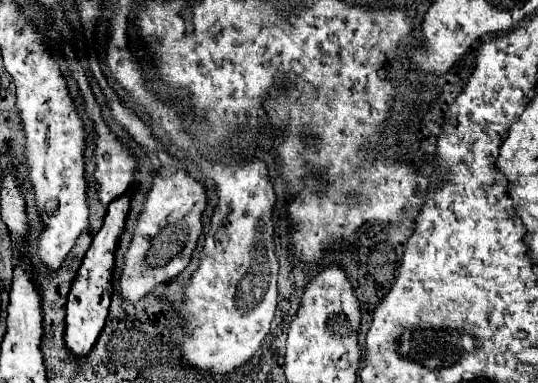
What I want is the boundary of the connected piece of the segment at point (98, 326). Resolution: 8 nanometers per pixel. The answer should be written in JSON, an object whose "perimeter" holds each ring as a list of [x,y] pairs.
{"perimeter":[[[128,193],[108,205],[104,227],[96,233],[92,247],[88,249],[88,253],[76,273],[76,279],[72,283],[68,303],[66,303],[64,345],[74,361],[80,361],[82,357],[88,355],[88,351],[92,351],[92,345],[96,343],[96,339],[104,327],[104,319],[108,315],[108,305],[110,305],[110,279],[112,279],[112,267],[114,267],[114,249],[116,249],[118,237],[124,229],[124,219],[126,219],[128,207],[130,207]]]}

